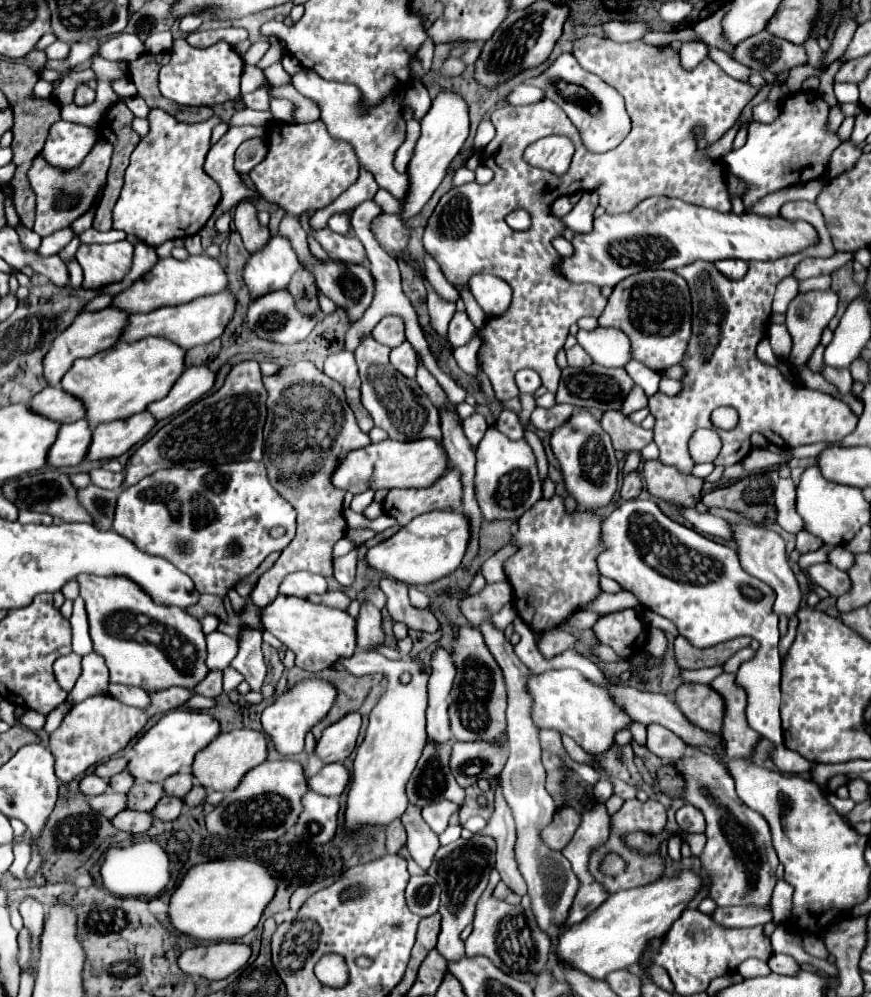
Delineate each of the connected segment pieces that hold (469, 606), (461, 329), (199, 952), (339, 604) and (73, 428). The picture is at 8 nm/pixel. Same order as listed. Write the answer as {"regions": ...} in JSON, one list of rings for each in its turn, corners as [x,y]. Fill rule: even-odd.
{"regions":[[[[506,581],[502,583],[492,583],[492,585],[486,585],[482,589],[482,593],[474,595],[474,597],[468,597],[468,599],[462,599],[458,603],[462,615],[474,625],[474,627],[480,627],[480,623],[484,621],[484,617],[492,617],[496,615],[504,603],[510,603],[512,601],[512,589]]],[[[456,311],[452,321],[450,321],[450,327],[448,327],[448,341],[450,341],[450,345],[452,347],[460,347],[460,345],[468,343],[474,333],[476,333],[476,327],[468,319],[468,315],[464,311]]],[[[218,941],[186,949],[178,965],[188,975],[200,975],[210,981],[220,981],[236,973],[250,959],[250,945],[236,941]]],[[[326,591],[322,595],[310,595],[308,601],[328,605],[328,607],[336,607],[336,609],[342,609],[342,611],[346,611],[348,605],[350,605],[350,597],[342,591]]],[[[80,419],[76,423],[62,425],[56,443],[50,447],[48,465],[68,467],[82,463],[88,453],[88,445],[92,443],[90,439],[92,439],[92,429],[88,421]]]]}

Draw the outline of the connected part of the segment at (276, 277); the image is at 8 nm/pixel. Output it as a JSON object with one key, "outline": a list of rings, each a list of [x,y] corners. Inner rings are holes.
{"outline":[[[276,235],[264,245],[264,249],[256,251],[250,257],[244,269],[244,281],[252,293],[252,299],[256,299],[262,293],[284,289],[292,279],[292,273],[300,269],[302,265],[290,241],[286,237]]]}

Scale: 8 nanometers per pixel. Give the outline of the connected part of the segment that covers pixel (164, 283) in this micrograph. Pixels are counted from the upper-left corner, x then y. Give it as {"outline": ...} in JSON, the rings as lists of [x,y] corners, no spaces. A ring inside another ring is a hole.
{"outline":[[[206,253],[190,255],[184,261],[168,257],[168,259],[158,259],[158,263],[152,267],[152,271],[148,271],[132,287],[118,293],[112,305],[120,307],[128,313],[148,313],[152,309],[160,309],[166,305],[182,305],[186,301],[194,301],[196,297],[214,295],[214,293],[224,291],[226,287],[228,287],[226,267],[218,259],[214,259]]]}

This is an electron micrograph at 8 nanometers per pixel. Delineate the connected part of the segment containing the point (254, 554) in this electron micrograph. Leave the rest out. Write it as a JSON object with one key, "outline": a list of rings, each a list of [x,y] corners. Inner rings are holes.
{"outline":[[[240,461],[226,465],[208,465],[198,469],[160,469],[144,477],[136,487],[126,487],[118,497],[114,527],[118,535],[132,539],[140,551],[158,555],[186,573],[200,593],[226,595],[240,579],[252,573],[272,551],[282,551],[296,533],[296,511],[270,485],[262,461]],[[276,525],[286,529],[284,537],[270,537],[268,531]],[[182,541],[188,541],[188,551],[182,553]],[[236,543],[238,553],[230,553],[228,545]]]}

